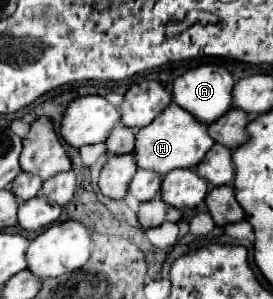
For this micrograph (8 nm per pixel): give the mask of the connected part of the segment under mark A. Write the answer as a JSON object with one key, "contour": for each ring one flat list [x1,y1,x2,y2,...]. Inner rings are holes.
{"contour":[[206,64,192,68,174,80,172,102,188,110,194,118,200,118,200,122,214,122,232,108,232,88,234,88,234,78,226,68]]}

